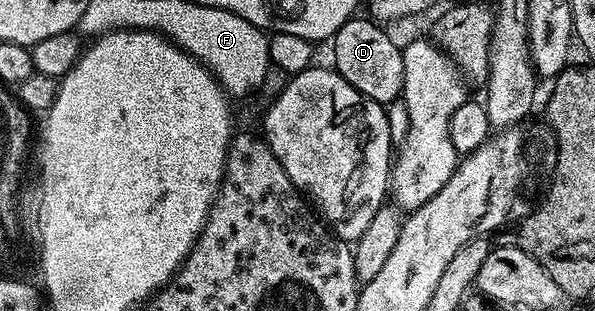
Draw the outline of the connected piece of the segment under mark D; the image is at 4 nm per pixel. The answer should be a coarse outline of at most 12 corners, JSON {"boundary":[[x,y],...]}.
{"boundary":[[338,23],[332,67],[388,106],[403,90],[403,54],[380,23]]}

